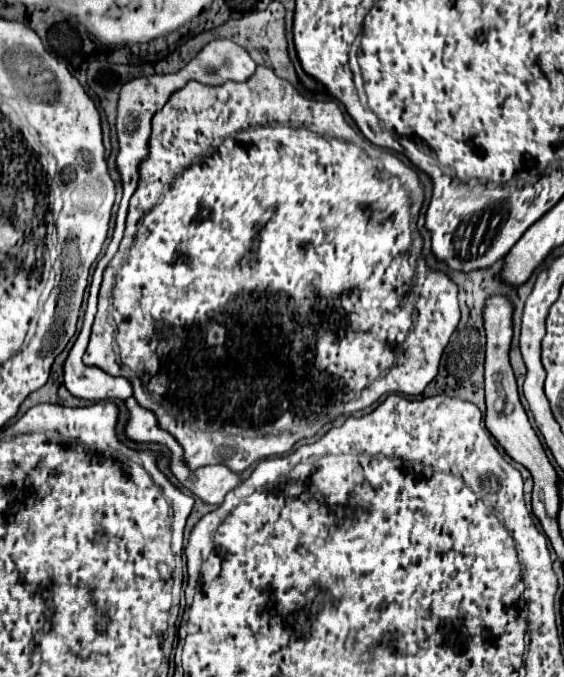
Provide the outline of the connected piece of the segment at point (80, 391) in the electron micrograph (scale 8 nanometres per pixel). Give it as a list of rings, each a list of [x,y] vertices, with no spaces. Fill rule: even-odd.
[[[91,309],[85,311],[85,325],[75,339],[65,363],[63,363],[63,379],[65,387],[73,397],[85,399],[85,401],[101,401],[101,399],[121,399],[125,401],[131,397],[131,383],[125,377],[111,377],[103,373],[99,367],[89,367],[81,361],[87,341],[89,341],[89,327],[93,321]]]

